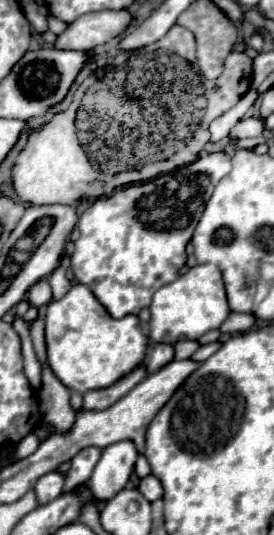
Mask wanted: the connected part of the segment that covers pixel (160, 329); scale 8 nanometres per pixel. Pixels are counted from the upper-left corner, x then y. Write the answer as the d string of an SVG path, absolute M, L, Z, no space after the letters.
M197 265L183 273L177 281L161 287L153 295L149 307L149 339L151 343L169 343L175 345L181 339L199 339L211 329L219 329L221 323L229 317L231 309L227 305L223 275L215 265Z

